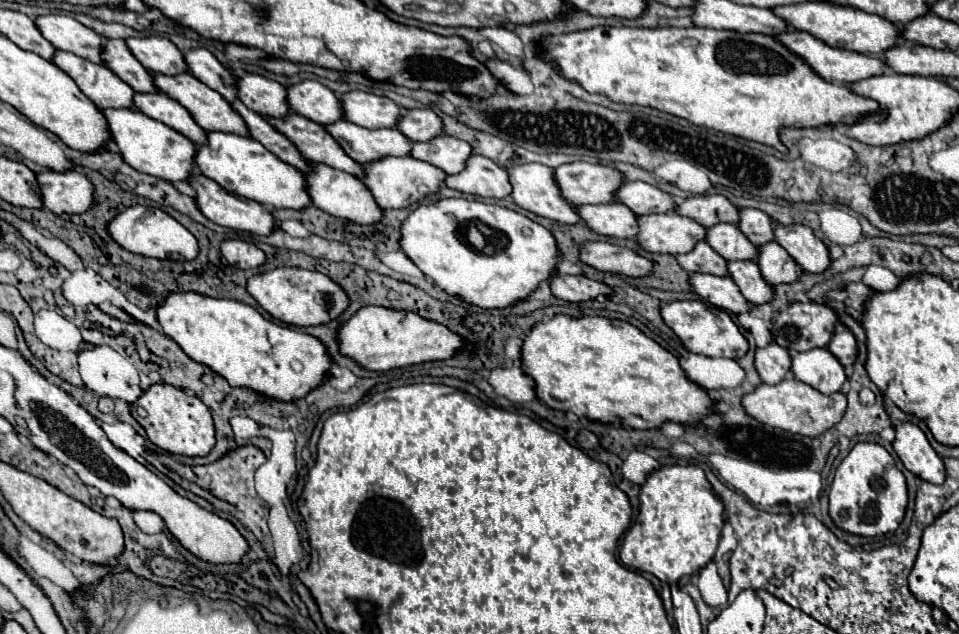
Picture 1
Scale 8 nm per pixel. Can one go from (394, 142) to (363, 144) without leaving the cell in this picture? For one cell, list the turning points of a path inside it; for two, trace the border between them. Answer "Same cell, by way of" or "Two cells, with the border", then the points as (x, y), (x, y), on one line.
Same cell, by way of (375, 143)

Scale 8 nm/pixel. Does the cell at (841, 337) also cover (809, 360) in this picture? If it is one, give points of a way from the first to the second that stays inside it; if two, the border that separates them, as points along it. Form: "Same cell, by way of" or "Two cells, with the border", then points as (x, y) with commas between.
Two cells, with the border (825, 347), (825, 350), (828, 350), (829, 354), (832, 354), (833, 358), (836, 358), (837, 362), (840, 362), (840, 365), (846, 371), (848, 371)

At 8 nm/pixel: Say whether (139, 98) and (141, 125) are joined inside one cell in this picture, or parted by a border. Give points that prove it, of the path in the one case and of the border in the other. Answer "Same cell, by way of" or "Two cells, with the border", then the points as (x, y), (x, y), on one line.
Two cells, with the border (133, 108), (136, 108), (141, 114), (147, 115), (157, 122), (164, 123), (165, 126), (171, 127), (174, 131), (180, 133)

